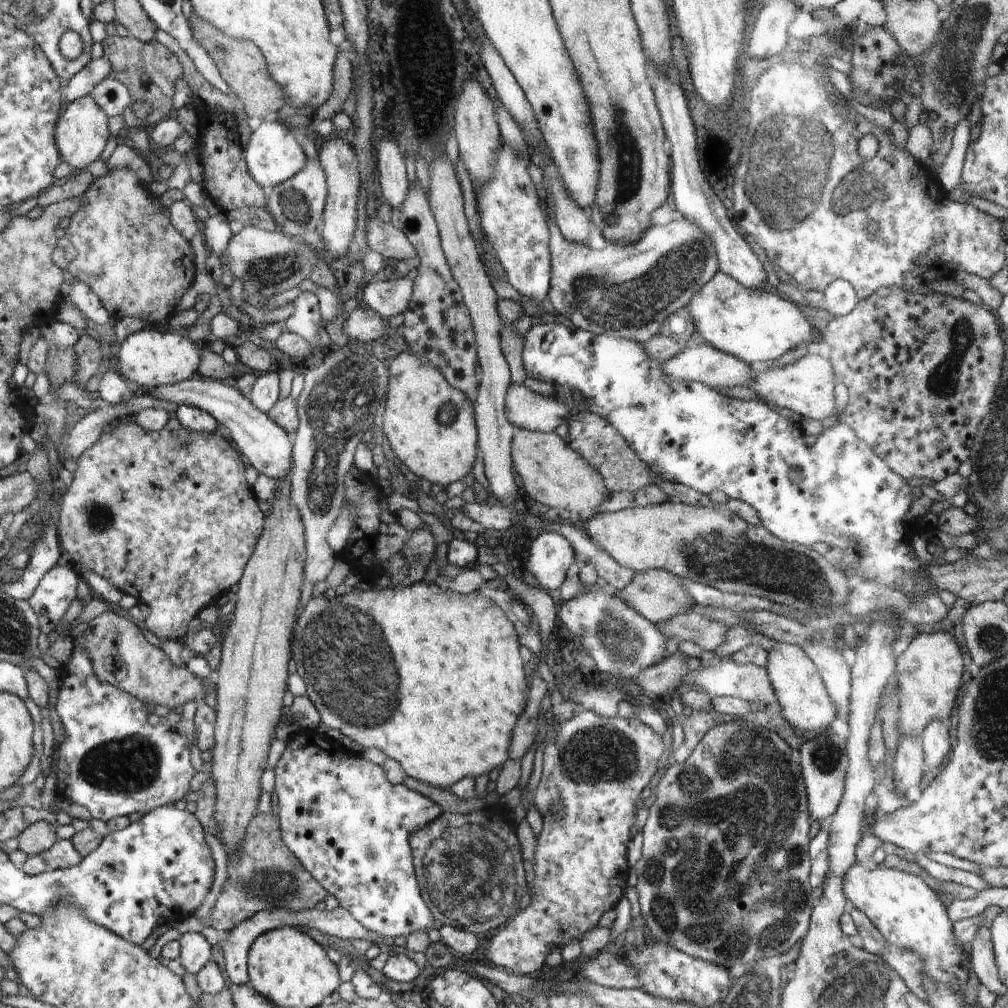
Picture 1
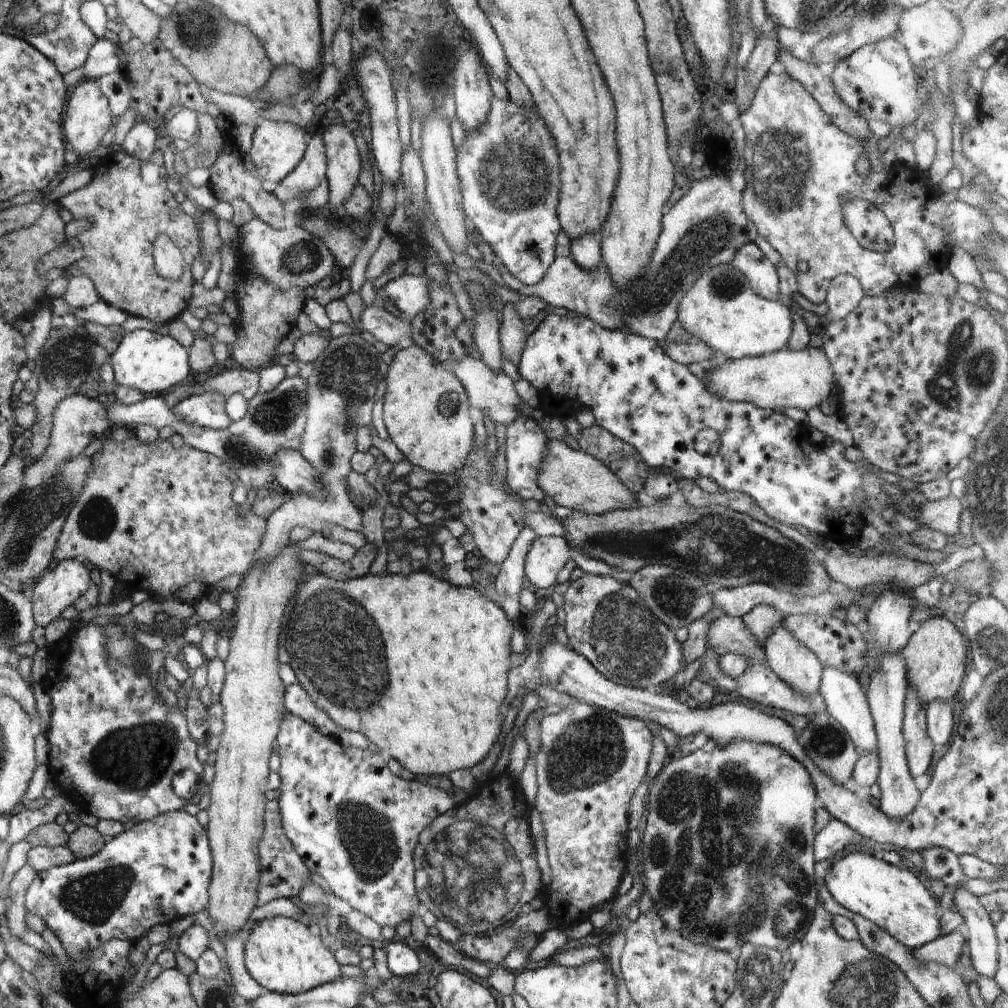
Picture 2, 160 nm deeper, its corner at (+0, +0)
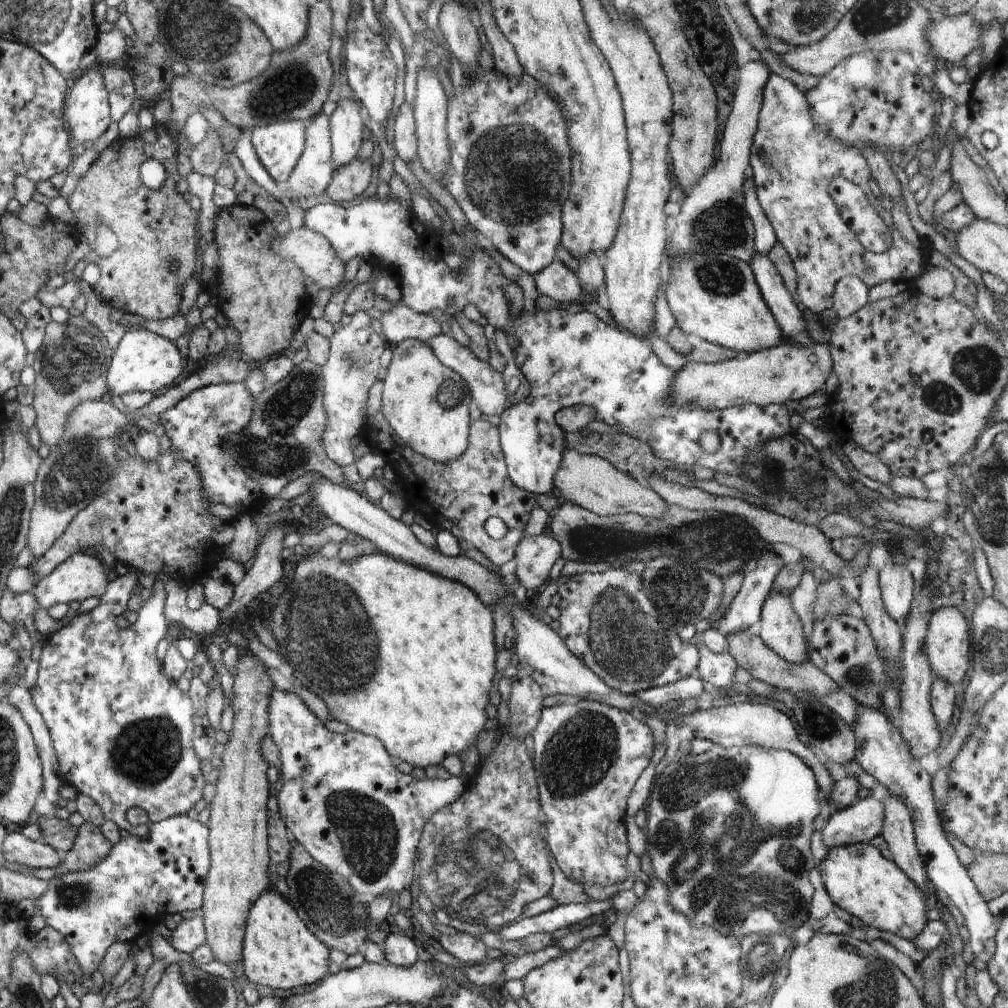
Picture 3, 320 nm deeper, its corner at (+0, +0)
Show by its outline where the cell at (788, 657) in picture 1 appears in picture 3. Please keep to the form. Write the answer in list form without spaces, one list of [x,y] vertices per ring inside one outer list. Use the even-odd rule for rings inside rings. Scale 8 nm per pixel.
[[[771,591],[761,608],[760,634],[758,636],[764,644],[771,648],[778,656],[788,663],[806,663],[806,642],[802,637],[802,623],[794,612],[789,594]]]

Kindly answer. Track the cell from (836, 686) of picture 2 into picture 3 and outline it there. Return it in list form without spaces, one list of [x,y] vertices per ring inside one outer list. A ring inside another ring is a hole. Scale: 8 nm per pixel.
[[[858,704],[857,709],[858,719],[852,726],[856,739],[854,753],[856,760],[868,774],[872,774],[875,780],[886,788],[888,795],[897,797],[910,811],[916,846],[930,882],[938,891],[946,892],[950,900],[959,907],[960,912],[966,918],[965,940],[969,942],[974,956],[987,963],[995,953],[997,925],[988,909],[987,902],[976,890],[967,868],[960,862],[956,851],[949,843],[936,810],[930,775],[909,751],[908,745],[896,725],[893,725],[876,709]]]

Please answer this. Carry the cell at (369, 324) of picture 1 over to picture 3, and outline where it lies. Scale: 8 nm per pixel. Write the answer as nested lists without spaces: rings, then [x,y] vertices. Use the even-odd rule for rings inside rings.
[[[395,306],[376,321],[386,342],[398,344],[404,339],[430,340],[442,333],[440,323],[429,314],[414,312],[406,306]]]

